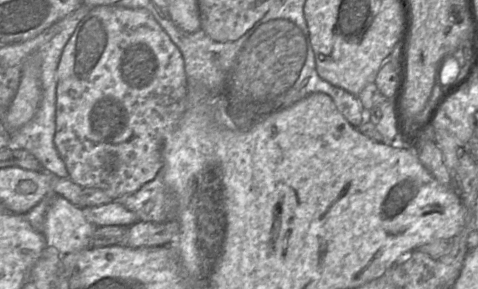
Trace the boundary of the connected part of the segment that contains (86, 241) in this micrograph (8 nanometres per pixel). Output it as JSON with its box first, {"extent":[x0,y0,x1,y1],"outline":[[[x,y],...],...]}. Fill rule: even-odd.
{"extent":[42,195,98,256],"outline":[[[57,195],[46,213],[42,234],[46,246],[57,249],[61,256],[65,256],[98,248],[92,246],[96,228],[86,220],[82,208]]]}

